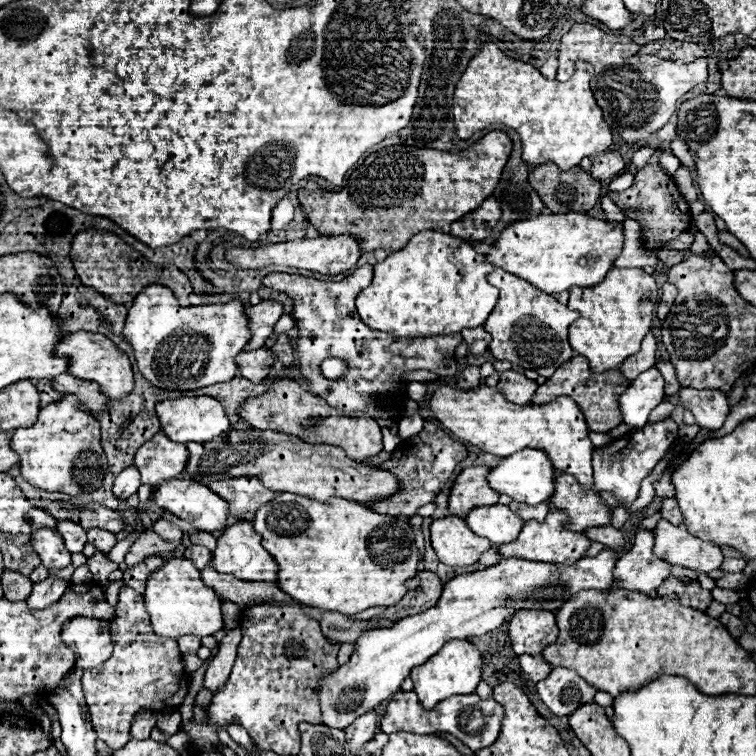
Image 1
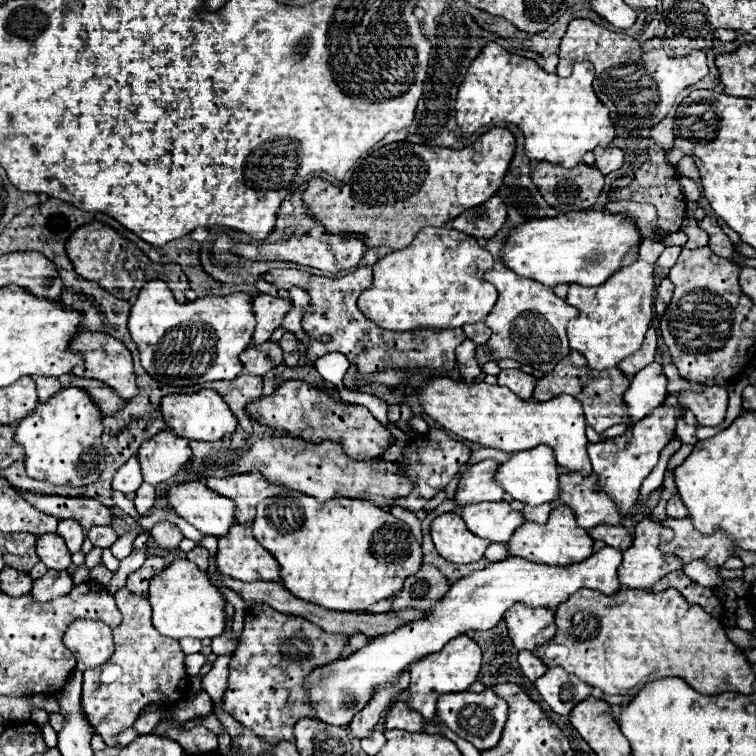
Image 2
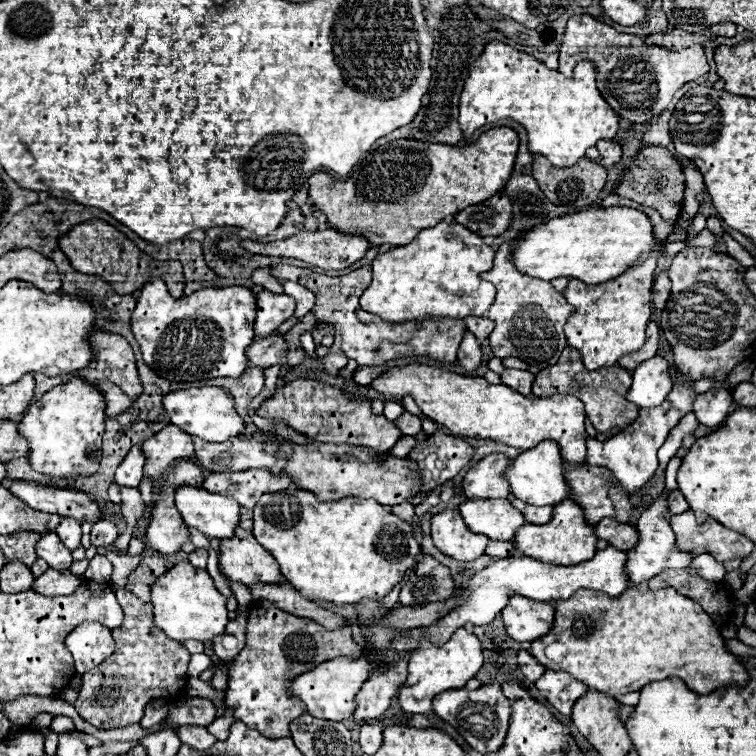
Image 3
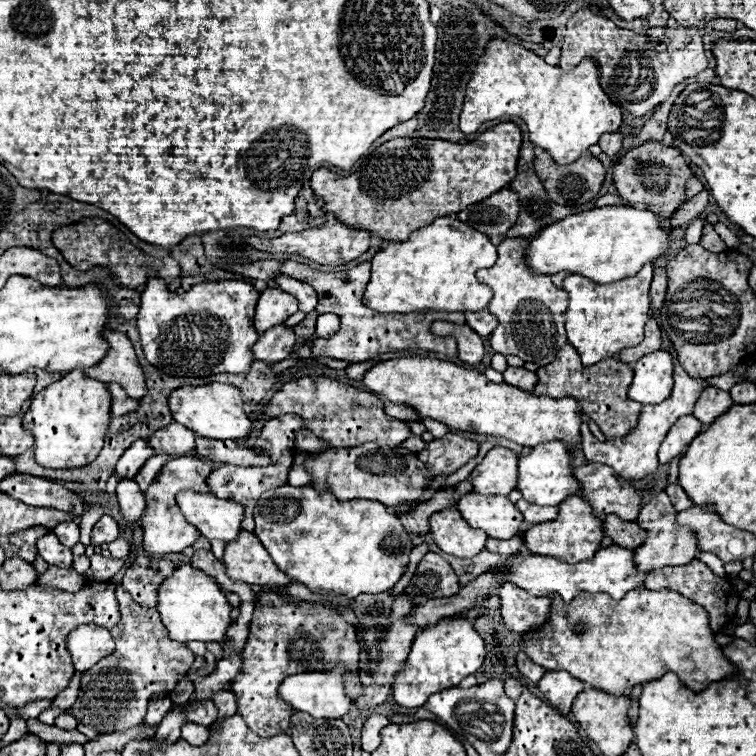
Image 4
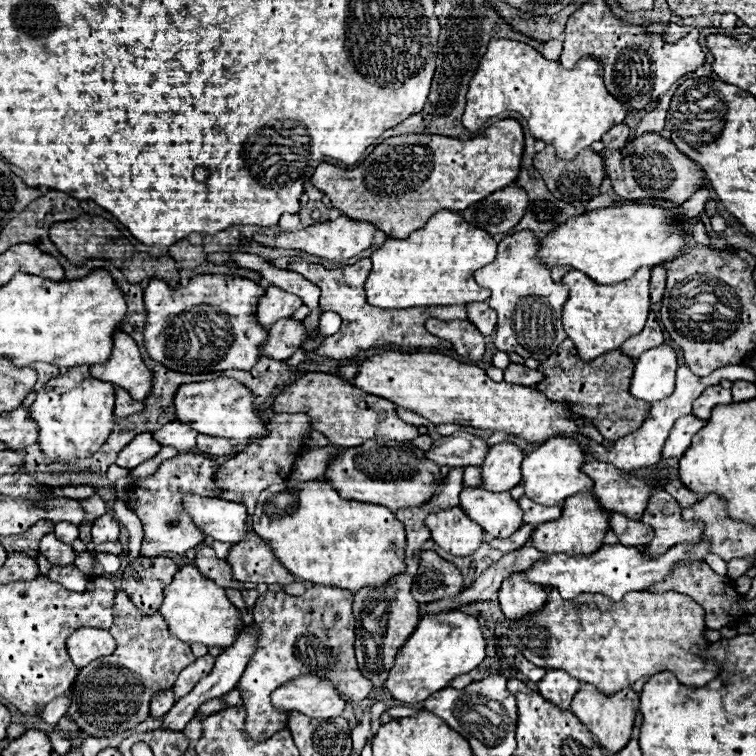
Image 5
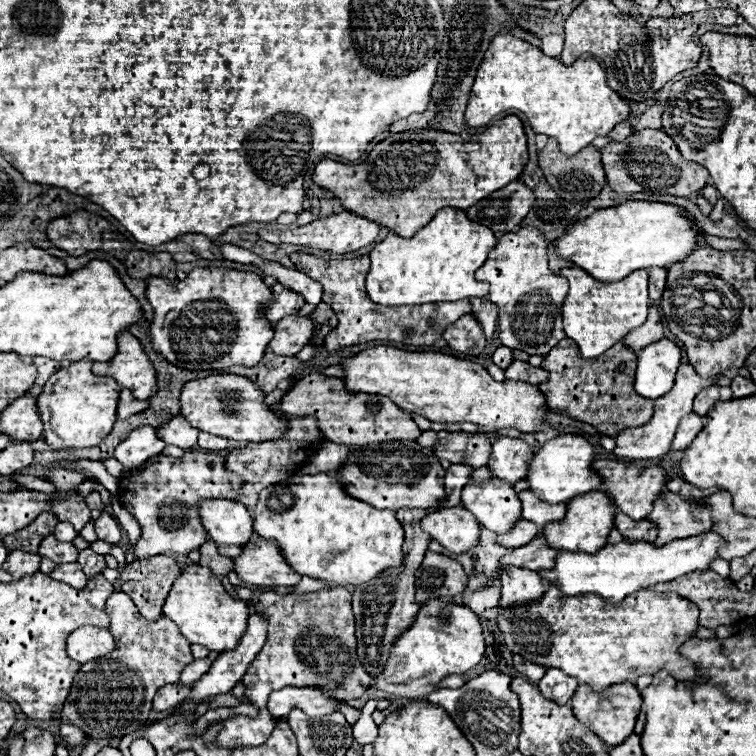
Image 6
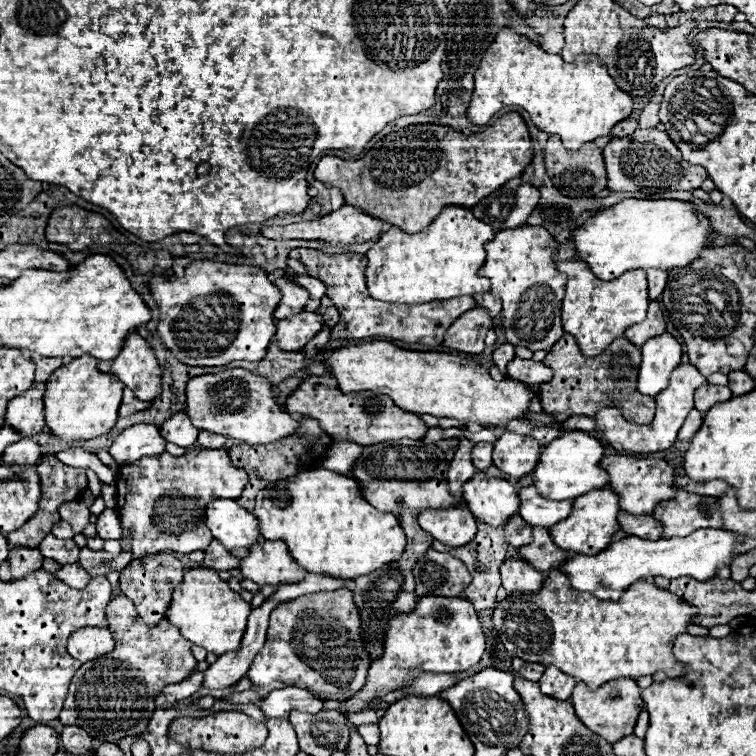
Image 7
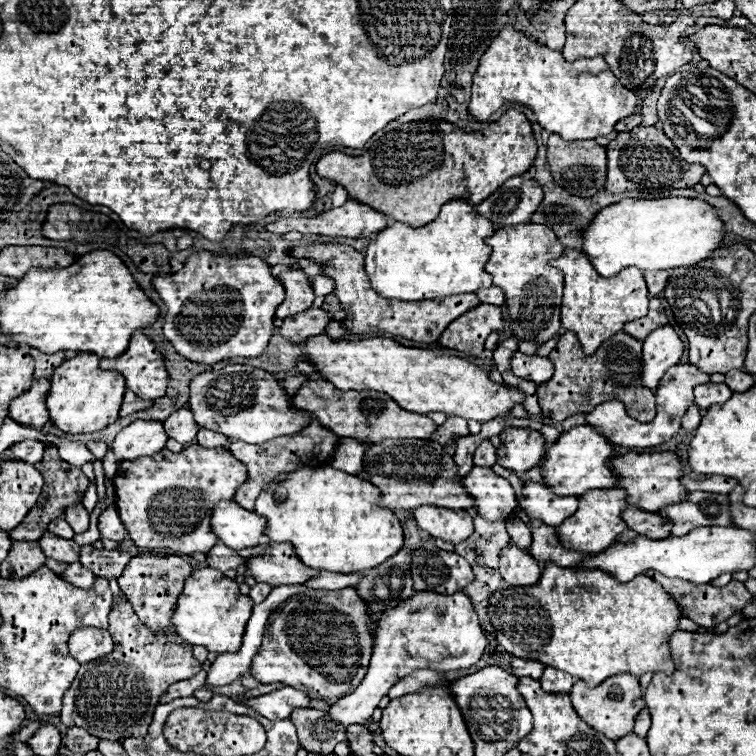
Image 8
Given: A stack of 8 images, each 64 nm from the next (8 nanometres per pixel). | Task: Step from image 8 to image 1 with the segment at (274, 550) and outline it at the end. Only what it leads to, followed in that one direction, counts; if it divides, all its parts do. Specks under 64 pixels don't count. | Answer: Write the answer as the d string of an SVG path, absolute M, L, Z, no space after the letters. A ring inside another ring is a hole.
M236 522L222 530L222 534L218 536L216 550L212 552L212 566L220 574L232 574L234 578L246 582L276 582L278 574L278 564L260 546L260 534L254 532L252 522Z

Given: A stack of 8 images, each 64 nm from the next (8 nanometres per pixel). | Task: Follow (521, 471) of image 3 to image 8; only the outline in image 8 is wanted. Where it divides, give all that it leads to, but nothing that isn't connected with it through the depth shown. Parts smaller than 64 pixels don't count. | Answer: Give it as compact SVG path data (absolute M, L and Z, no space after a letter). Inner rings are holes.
M576 426L564 432L544 454L540 462L540 474L544 486L558 496L582 496L594 488L614 488L616 478L608 470L608 460L612 458L614 448L606 438L594 432L594 426Z

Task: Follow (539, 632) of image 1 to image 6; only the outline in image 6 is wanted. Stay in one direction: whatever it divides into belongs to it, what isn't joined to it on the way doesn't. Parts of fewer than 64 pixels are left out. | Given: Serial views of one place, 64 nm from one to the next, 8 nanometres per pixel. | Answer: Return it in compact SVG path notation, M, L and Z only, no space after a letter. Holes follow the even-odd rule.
M510 566L502 576L502 598L500 606L502 608L512 608L512 606L524 606L526 602L536 602L544 596L546 586L538 578L538 572L532 570L522 570L516 566Z

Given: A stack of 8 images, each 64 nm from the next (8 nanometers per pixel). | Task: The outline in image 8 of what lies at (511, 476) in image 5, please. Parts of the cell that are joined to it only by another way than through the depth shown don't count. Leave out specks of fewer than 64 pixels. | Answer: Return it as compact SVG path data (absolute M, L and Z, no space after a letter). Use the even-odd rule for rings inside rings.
M506 428L500 434L500 440L502 444L496 452L496 464L506 470L512 470L514 474L524 474L530 468L538 466L546 454L546 442L542 434L534 430Z

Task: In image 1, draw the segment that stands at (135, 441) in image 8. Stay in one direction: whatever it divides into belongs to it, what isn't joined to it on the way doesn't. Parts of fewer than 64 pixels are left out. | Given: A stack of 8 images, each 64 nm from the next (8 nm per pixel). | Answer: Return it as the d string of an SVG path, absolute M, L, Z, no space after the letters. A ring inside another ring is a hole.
M128 466L126 470L122 470L112 486L112 492L118 500L128 500L132 494L136 494L140 488L140 478L138 478L138 470L134 466Z

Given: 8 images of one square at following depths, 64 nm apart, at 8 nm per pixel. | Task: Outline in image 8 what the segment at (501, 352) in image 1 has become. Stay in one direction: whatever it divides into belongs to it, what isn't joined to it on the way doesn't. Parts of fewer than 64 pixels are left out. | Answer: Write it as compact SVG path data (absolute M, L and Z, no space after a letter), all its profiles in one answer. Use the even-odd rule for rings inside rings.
M518 224L496 230L494 236L486 238L492 248L490 262L484 266L494 278L494 286L504 290L506 296L506 320L508 324L518 324L520 332L512 332L518 340L534 338L544 344L560 334L560 302L564 290L564 274L550 266L552 260L562 256L564 246L556 240L556 234L542 224Z

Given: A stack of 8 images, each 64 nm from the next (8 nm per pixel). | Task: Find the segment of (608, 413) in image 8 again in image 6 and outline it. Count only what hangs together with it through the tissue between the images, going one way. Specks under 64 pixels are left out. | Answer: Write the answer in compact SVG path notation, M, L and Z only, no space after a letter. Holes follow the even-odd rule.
M680 364L678 374L676 374L674 388L670 390L670 394L666 394L666 396L662 396L662 398L656 400L656 404L654 404L654 416L650 418L650 422L646 422L646 424L640 426L640 428L626 428L626 430L622 430L622 432L614 438L614 440L616 440L616 448L614 448L612 454L616 456L616 460L620 460L620 462L640 462L640 460L656 460L656 458L662 458L662 456L670 450L670 442L672 442L672 438L674 438L674 434L676 434L676 428L678 428L680 420L692 412L692 400L696 398L698 390L704 390L704 388L708 388L708 386L714 386L716 380L722 378L722 376L726 376L726 378L732 380L732 378L738 376L738 374L750 378L748 370L744 370L744 368L742 368L742 370L730 368L730 370L720 372L718 376L702 378L702 376L698 376L698 374L694 372L694 368L692 368L690 364Z

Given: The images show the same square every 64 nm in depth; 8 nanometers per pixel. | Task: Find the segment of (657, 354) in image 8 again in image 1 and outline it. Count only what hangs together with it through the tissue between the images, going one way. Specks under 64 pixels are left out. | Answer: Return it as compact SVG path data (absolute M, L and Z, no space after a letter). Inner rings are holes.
M656 368L646 370L634 382L630 382L628 390L620 396L618 404L624 416L624 424L632 430L638 430L646 424L648 414L664 400L664 378Z

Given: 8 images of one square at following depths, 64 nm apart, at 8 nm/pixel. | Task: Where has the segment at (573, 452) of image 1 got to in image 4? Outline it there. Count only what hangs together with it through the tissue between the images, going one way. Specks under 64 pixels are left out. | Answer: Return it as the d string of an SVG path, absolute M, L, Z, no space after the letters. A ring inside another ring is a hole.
M394 358L378 362L362 382L382 400L396 404L410 402L422 416L438 420L452 430L476 432L512 440L520 446L536 446L546 440L560 440L570 452L582 450L582 406L574 398L536 396L510 384L494 384L478 370L466 370L436 358Z

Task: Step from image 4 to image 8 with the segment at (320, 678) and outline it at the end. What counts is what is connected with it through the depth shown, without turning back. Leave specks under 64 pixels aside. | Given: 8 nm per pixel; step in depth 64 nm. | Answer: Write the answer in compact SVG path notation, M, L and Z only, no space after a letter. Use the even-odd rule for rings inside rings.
M280 688L280 690L272 690L270 694L258 696L254 700L242 702L250 708L254 708L258 714L262 714L268 720L282 720L282 718L290 718L294 708L312 708L310 706L310 696L302 690L296 688Z

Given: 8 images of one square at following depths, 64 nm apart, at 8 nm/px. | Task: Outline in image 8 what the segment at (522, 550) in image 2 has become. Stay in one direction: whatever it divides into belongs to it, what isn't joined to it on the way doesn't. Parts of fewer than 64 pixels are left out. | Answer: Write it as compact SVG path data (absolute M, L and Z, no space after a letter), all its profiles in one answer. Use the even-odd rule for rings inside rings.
M605 488L589 490L578 500L578 510L562 522L562 526L556 528L556 534L564 548L586 552L586 554L598 554L612 546L616 542L616 536L626 530L626 524L622 522L620 514L626 508L624 497L626 492L622 488Z

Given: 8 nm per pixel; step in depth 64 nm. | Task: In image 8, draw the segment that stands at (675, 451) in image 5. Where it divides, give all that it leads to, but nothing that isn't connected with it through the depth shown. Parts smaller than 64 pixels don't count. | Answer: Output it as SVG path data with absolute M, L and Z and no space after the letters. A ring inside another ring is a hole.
M690 406L690 410L684 414L684 418L682 418L682 428L686 430L686 432L694 432L698 426L700 426L700 418L702 418L702 414L700 414L700 410L696 408L696 406Z

